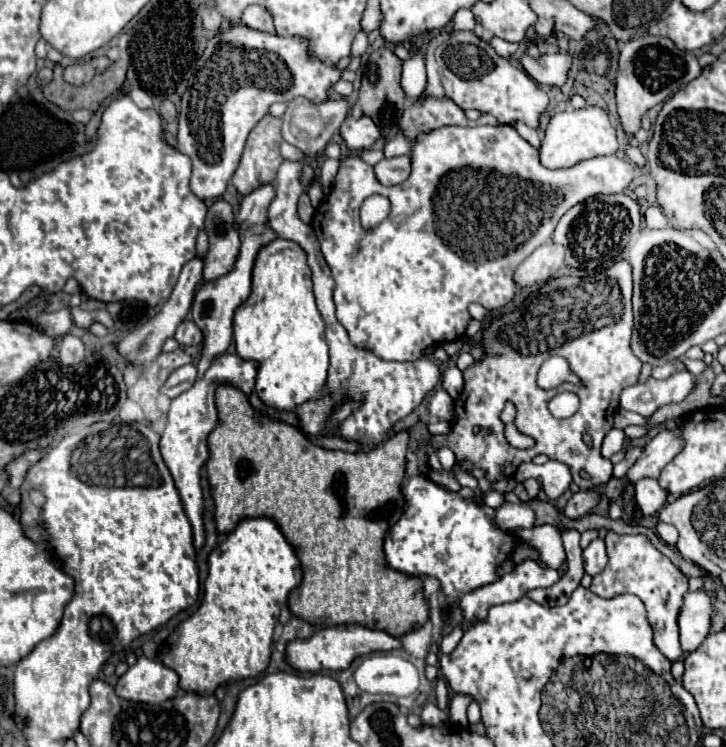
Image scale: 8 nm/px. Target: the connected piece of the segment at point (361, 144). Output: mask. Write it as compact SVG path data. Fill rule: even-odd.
M361 116L359 120L347 118L341 124L341 136L351 152L361 152L369 150L381 138L381 130L369 116Z

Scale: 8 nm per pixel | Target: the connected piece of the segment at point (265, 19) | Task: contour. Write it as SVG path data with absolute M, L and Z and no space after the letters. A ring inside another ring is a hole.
M249 6L245 8L243 16L241 16L241 22L247 24L247 26L253 26L257 30L265 30L265 32L275 32L275 26L273 26L273 16L269 14L269 10L265 6Z

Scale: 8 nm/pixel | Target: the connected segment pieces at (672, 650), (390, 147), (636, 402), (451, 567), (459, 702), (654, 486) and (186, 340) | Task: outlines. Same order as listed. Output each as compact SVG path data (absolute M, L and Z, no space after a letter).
M607 532L605 546L609 562L603 572L593 576L591 592L595 592L601 598L611 598L623 592L639 596L647 608L647 620L653 628L655 646L667 660L671 662L681 660L683 650L679 646L677 610L681 608L683 594L687 592L687 576L683 576L683 572L667 556L663 556L657 548L653 548L653 544L641 534L621 536L615 532Z
M399 134L395 140L387 140L387 144L385 144L385 148L383 148L383 154L385 154L385 158L411 154L411 142L405 140L403 134Z
M687 370L667 380L649 378L645 384L633 384L621 392L621 408L649 418L659 406L685 400L693 388L695 376Z
M415 476L403 486L403 494L407 508L395 530L387 532L383 546L391 568L409 576L435 576L449 600L447 606L453 606L463 594L499 578L495 568L511 558L517 540L511 532L495 526L495 510L477 502L473 490L461 488L461 492L451 492L425 476Z
M457 694L453 700L451 700L451 706L449 706L449 720L455 724L455 726L461 726L461 728L467 728L469 722L467 722L467 706L469 706L471 698L469 696L463 696L463 694Z
M643 478L635 484L635 502L641 508L643 516L655 514L665 504L667 492L659 486L655 478Z
M183 320L173 336L179 344L191 346L191 344L201 344L201 330L191 322L191 320Z

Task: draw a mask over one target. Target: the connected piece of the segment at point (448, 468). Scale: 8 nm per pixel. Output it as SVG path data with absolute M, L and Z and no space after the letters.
M439 448L437 450L437 458L439 458L439 462L441 462L441 466L443 466L443 470L445 472L449 472L451 476L455 476L453 474L453 466L455 466L455 455L449 448Z

